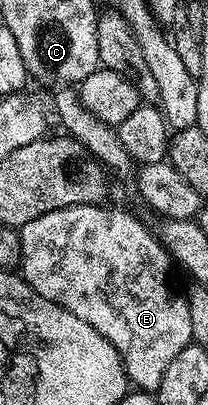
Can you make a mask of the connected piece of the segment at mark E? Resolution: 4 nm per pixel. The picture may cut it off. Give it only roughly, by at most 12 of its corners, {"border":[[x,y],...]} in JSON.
{"border":[[107,203],[18,230],[23,280],[147,387],[192,344],[173,261]]}

